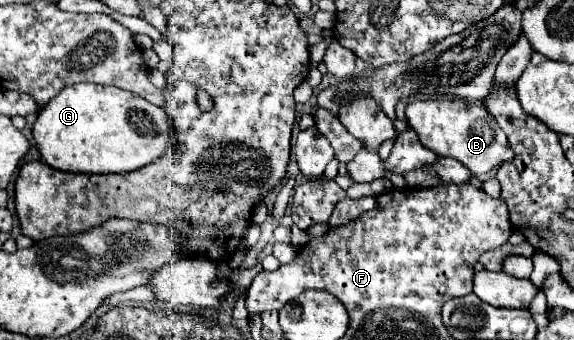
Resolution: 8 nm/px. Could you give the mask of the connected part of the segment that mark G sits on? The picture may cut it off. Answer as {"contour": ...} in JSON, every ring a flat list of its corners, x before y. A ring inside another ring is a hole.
{"contour":[[72,84,64,88,58,96,54,96,48,102,46,108,38,112,32,136,42,154,42,160,48,166,62,172,82,172,82,174,124,174,138,170,154,162,162,154,166,154,170,146,176,142,172,136,172,124,160,106,128,90,98,84]]}

